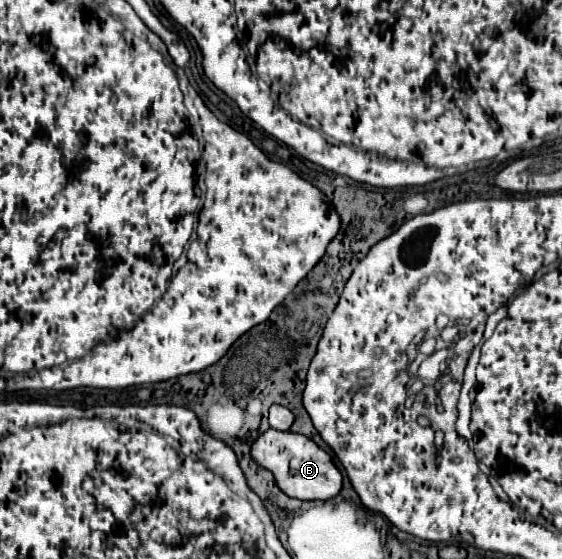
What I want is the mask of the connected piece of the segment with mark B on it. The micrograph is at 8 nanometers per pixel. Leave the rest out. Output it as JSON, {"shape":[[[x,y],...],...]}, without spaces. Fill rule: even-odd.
{"shape":[[[267,429],[263,435],[259,435],[251,443],[251,459],[259,467],[269,469],[279,489],[287,497],[293,497],[293,499],[301,499],[301,501],[333,499],[341,491],[341,485],[343,485],[343,477],[339,469],[333,465],[331,457],[305,435]]]}

